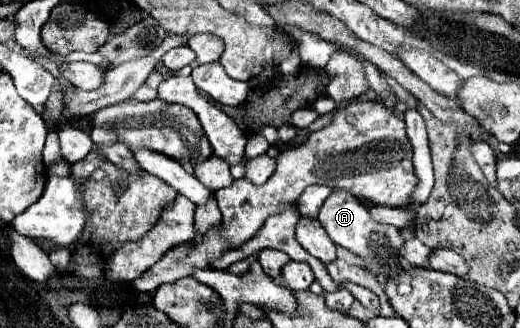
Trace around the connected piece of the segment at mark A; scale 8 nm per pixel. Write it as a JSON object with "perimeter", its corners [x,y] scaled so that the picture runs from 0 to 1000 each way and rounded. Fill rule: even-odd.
{"perimeter":[[[642,576],[642,588],[623,613],[612,674],[623,686],[635,729],[646,747],[658,747],[669,765],[677,765],[685,784],[692,784],[696,814],[708,820],[715,838],[731,851],[746,851],[746,845],[762,845],[777,820],[769,777],[769,759],[777,753],[777,723],[769,716],[769,698],[762,698],[758,686],[715,674],[708,637],[677,588]]]}

